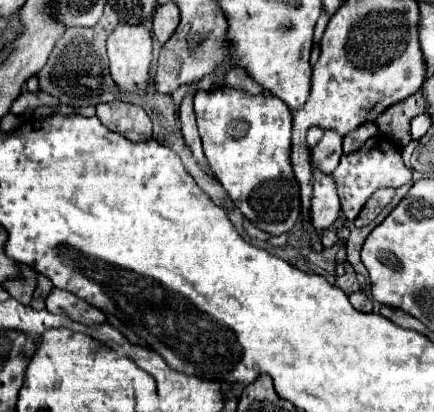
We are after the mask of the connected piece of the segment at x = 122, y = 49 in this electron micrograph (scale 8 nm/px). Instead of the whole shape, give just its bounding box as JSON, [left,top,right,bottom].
[109,25,151,93]

